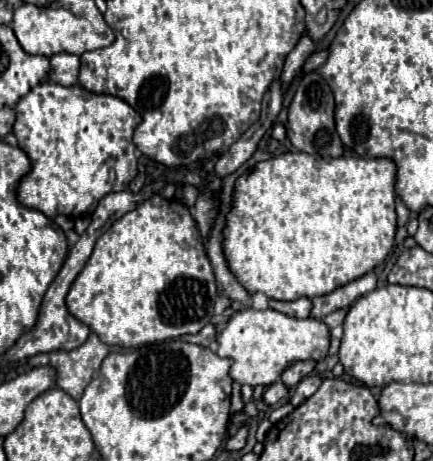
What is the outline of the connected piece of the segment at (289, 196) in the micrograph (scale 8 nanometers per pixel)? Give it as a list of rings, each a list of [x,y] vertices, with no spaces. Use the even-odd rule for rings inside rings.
[[[302,151],[294,153],[282,153],[278,157],[260,161],[252,167],[250,173],[244,173],[236,179],[234,183],[234,193],[232,193],[232,209],[226,215],[226,225],[222,229],[224,241],[222,249],[226,255],[228,269],[234,273],[240,285],[248,293],[264,293],[268,299],[278,299],[278,301],[294,301],[300,297],[314,299],[318,295],[326,295],[362,275],[372,271],[376,265],[380,265],[386,255],[390,253],[390,247],[394,243],[394,233],[396,233],[396,211],[394,211],[394,181],[396,181],[396,165],[392,159],[362,159],[362,157],[320,157],[320,155],[308,155]]]

